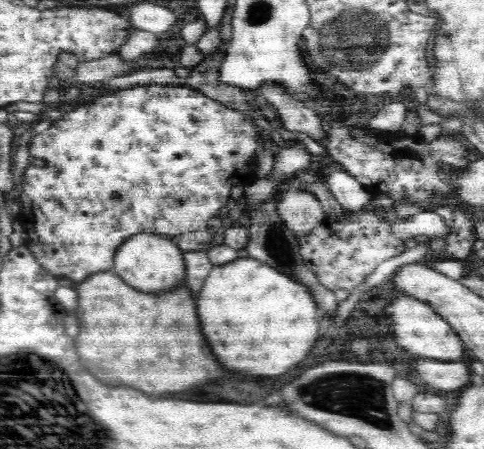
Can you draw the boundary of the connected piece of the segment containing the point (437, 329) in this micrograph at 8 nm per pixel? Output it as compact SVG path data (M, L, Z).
M402 296L396 298L394 302L391 301L385 311L391 321L396 346L412 354L418 354L418 357L434 360L454 361L461 360L464 356L466 345L462 344L462 339L456 334L452 325L428 303Z

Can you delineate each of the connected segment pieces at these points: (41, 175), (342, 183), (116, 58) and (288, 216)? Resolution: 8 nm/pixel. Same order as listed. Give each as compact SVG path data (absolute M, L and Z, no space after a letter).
M146 83L145 85L134 85L126 87L126 90L118 89L118 92L104 94L96 98L92 104L74 108L72 112L62 114L58 122L35 135L30 144L30 157L37 162L30 164L24 172L24 180L19 186L20 205L22 210L18 214L18 220L26 232L24 244L30 249L36 260L43 268L56 278L68 278L74 284L83 282L93 273L110 273L113 271L113 260L116 250L122 246L123 242L134 234L162 234L164 237L175 237L187 232L207 230L208 220L218 216L220 208L226 208L226 202L231 198L230 190L232 186L250 185L257 179L256 150L259 147L259 127L250 117L246 117L238 109L228 108L220 101L208 98L198 89L181 88L173 85L161 85L156 83Z
M334 170L325 182L335 200L346 211L360 211L374 197L364 185L348 175L346 170Z
M114 53L96 60L79 62L76 67L74 81L77 83L94 83L96 81L108 80L139 71L126 61L118 53Z
M290 187L276 206L277 214L285 228L297 237L308 234L323 224L326 216L324 207L313 189Z

